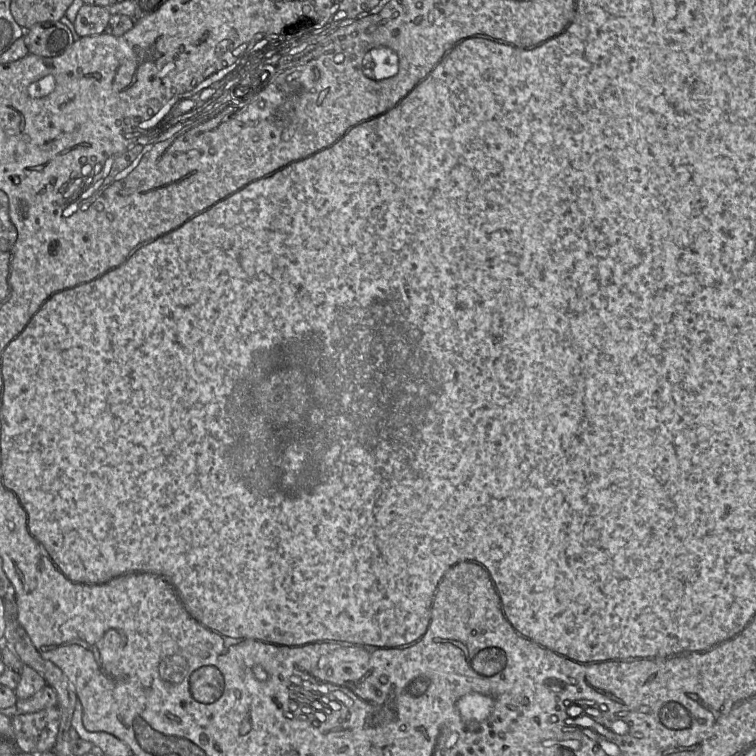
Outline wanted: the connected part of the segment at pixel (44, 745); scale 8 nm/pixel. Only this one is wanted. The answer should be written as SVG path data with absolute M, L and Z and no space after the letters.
M58 707L34 713L16 714L11 721L15 744L20 752L40 754L53 751L59 730Z

